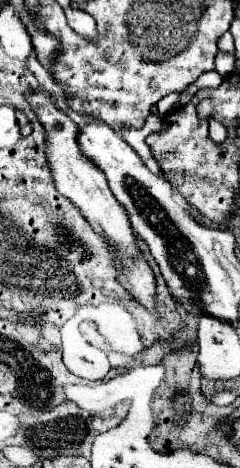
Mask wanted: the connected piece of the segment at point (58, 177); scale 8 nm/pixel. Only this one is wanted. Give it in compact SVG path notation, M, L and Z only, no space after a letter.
M34 87L34 93L28 97L30 105L34 107L40 123L46 129L46 155L52 167L52 177L56 183L56 189L60 195L68 197L84 215L84 219L92 225L92 229L106 241L106 245L112 249L114 253L114 263L116 263L116 279L122 283L122 287L132 295L134 301L138 301L146 311L150 313L158 313L156 307L156 279L154 279L154 271L150 269L146 257L142 255L142 251L136 245L136 235L134 229L128 221L128 215L124 211L124 207L116 201L116 197L110 193L110 187L106 185L106 177L102 171L98 171L94 165L90 165L90 161L80 153L76 137L78 137L78 125L76 121L68 115L62 113L48 97L46 91L42 91L40 87Z

